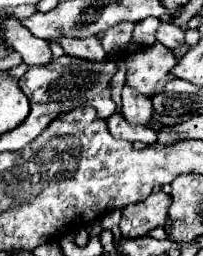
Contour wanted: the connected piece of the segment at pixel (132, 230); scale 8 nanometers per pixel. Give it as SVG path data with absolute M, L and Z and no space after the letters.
M164 191L148 195L148 199L142 199L140 203L132 203L130 207L122 209L120 219L120 233L124 237L144 237L150 233L150 229L164 225L168 217L170 207L170 195Z

